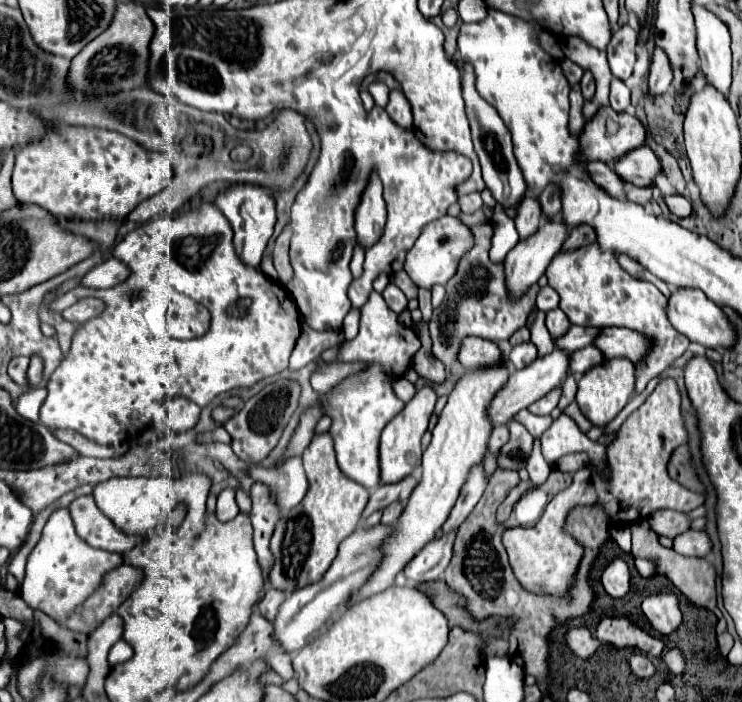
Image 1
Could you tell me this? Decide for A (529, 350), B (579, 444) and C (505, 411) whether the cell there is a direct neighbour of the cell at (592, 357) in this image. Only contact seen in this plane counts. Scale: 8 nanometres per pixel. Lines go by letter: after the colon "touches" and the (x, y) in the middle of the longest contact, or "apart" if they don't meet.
A: apart
B: apart
C: touches (571, 363)

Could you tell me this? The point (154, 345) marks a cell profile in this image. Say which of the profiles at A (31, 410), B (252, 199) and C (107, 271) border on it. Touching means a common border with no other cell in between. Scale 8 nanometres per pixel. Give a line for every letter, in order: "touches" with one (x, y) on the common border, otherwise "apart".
A: touches (43, 401)
B: touches (232, 239)
C: touches (117, 283)

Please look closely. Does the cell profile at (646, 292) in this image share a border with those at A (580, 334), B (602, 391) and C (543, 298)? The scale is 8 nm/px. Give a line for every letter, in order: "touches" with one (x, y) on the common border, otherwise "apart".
A: touches (586, 325)
B: touches (635, 380)
C: touches (556, 293)

